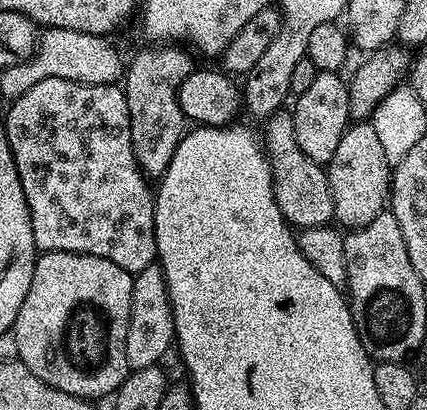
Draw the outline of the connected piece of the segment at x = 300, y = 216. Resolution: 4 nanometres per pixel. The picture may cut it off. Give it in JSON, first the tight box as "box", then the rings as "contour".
{"box":[260,108,335,231],"contour":[[[283,108],[265,119],[266,127],[260,130],[260,141],[270,161],[274,181],[274,199],[291,227],[299,231],[317,226],[329,226],[335,221],[334,201],[330,191],[330,175],[319,163],[308,160],[296,144],[294,115]]]}

